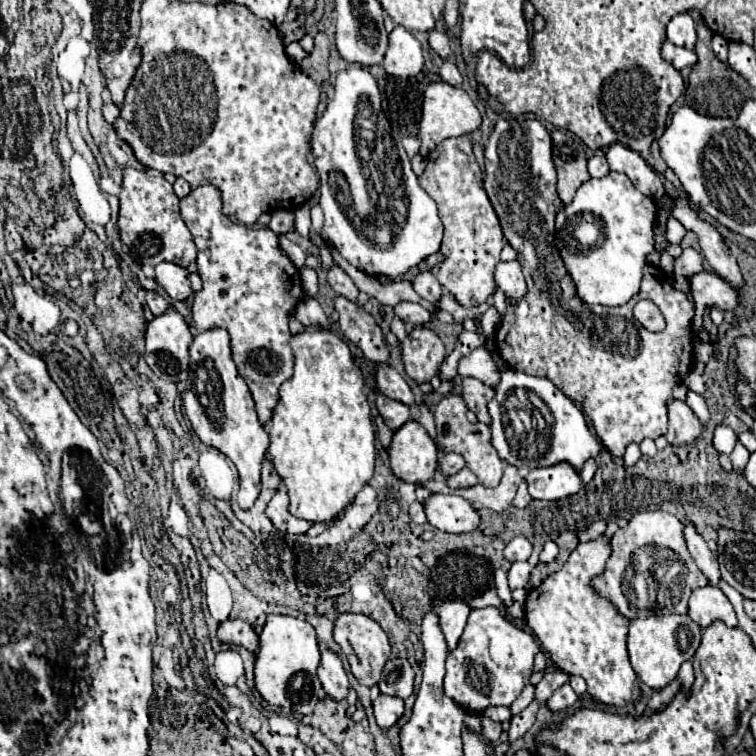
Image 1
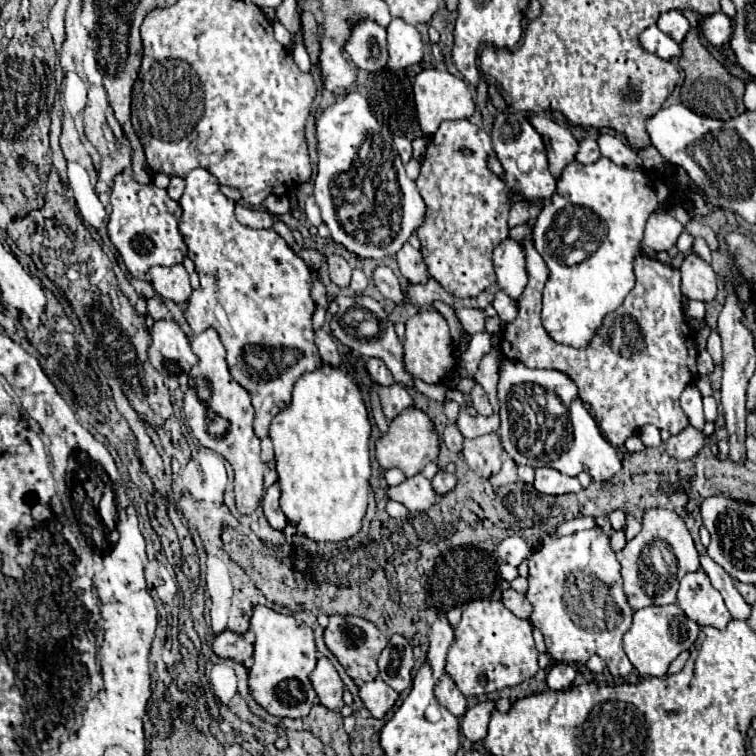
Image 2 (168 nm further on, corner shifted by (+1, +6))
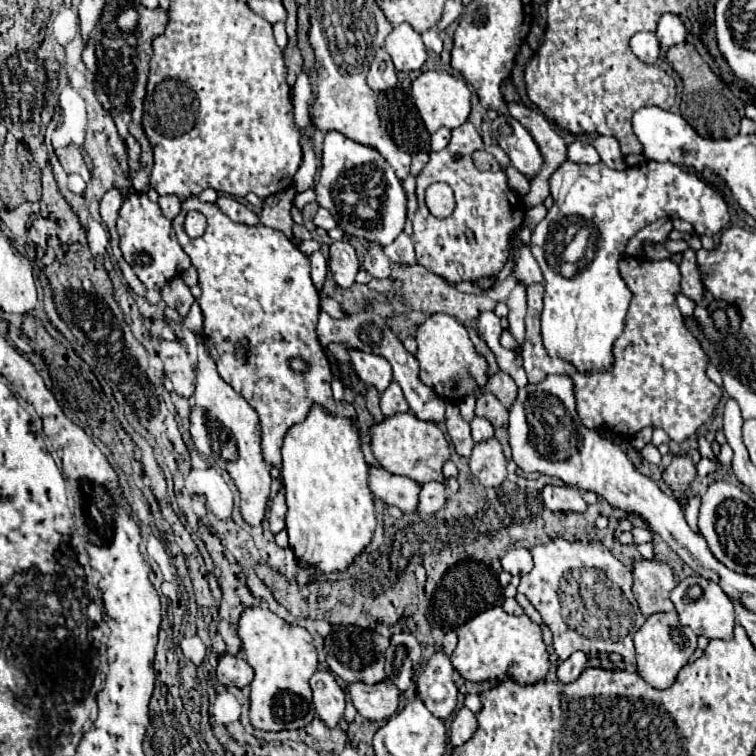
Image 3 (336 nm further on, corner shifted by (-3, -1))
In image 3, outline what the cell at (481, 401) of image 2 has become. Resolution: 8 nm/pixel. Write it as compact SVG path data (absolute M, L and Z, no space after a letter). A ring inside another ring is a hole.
M483 393L483 395L477 397L475 415L491 421L491 425L495 429L497 427L505 427L507 419L509 419L509 411L499 403L499 399L493 393Z

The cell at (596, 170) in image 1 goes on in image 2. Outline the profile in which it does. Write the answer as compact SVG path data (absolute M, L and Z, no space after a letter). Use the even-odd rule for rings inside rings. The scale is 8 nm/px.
M587 138L587 140L581 140L579 142L579 152L577 152L577 162L581 164L593 164L601 158L601 152L599 152L599 146L595 140Z

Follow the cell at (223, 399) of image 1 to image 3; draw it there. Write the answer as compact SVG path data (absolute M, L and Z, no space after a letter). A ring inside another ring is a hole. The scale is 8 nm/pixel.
M199 343L199 363L197 363L197 387L195 387L195 407L191 411L191 437L197 451L211 457L221 469L225 469L235 481L241 495L241 513L249 525L261 525L269 501L271 475L269 467L261 455L261 427L255 409L239 395L231 385L227 385L215 367L213 357L207 347Z

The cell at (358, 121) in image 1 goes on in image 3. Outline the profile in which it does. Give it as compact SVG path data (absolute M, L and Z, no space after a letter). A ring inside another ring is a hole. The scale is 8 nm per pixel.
M329 131L323 143L323 167L315 185L317 203L331 211L349 237L389 245L405 225L407 195L389 163L371 147L351 141L339 131Z

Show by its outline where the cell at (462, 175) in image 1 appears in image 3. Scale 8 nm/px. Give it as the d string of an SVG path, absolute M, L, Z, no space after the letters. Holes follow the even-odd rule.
M467 121L461 127L453 129L453 137L445 149L429 153L429 163L417 177L419 211L413 217L411 235L415 243L417 263L437 273L445 281L475 281L501 271L507 261L509 241L513 233L523 225L523 211L519 211L517 201L513 203L513 197L509 195L511 189L507 185L505 169L479 171L471 159L473 151L477 149L489 151L499 165L509 165L509 157L503 153L503 149L499 145L485 147L473 123ZM435 181L445 181L455 193L457 207L447 219L433 217L425 207L425 189Z

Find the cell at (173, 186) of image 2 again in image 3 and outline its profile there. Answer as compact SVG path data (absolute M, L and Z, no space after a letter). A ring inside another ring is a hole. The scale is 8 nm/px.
M165 195L165 197L159 197L159 207L161 207L163 215L173 221L177 217L177 213L181 211L181 201L175 195Z

